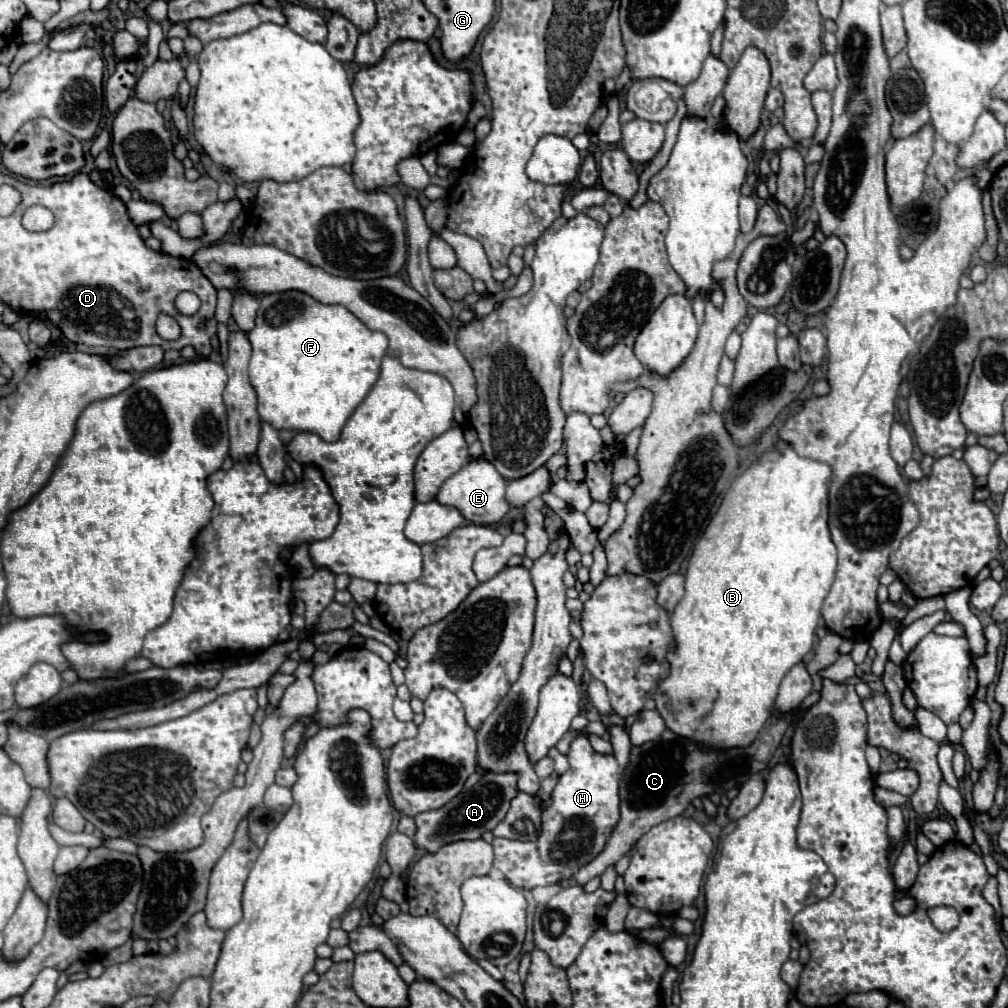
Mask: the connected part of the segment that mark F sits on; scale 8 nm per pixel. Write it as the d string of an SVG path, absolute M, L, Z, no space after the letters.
M284 291L284 293L262 295L260 297L260 309L258 309L258 315L256 315L256 327L248 333L248 341L252 343L252 359L250 359L248 375L250 375L250 383L254 385L254 389L258 393L258 413L260 413L260 419L270 423L270 425L274 425L274 429L290 429L290 431L310 431L310 433L316 433L322 441L336 441L340 437L342 425L346 423L350 413L358 407L358 403L366 397L370 387L376 383L378 373L380 373L382 357L386 355L386 349L388 349L388 337L384 333L380 333L380 331L368 329L346 307L342 307L342 305L324 305L324 303L312 299L310 295L302 293L302 291Z

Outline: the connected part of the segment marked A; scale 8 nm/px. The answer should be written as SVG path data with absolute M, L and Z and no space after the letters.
M486 773L472 789L464 791L462 795L448 801L442 809L418 813L416 821L416 835L414 845L428 853L436 853L440 847L454 843L454 841L474 841L480 839L486 831L492 831L508 813L510 801L518 795L518 773Z

